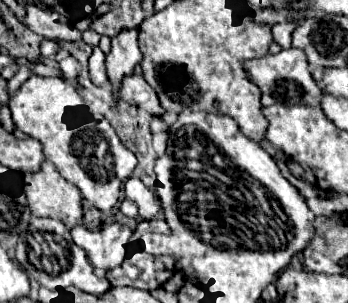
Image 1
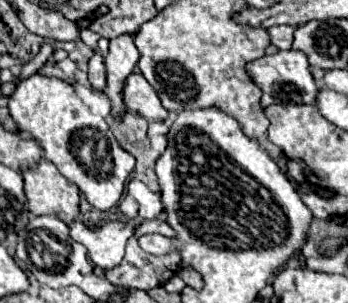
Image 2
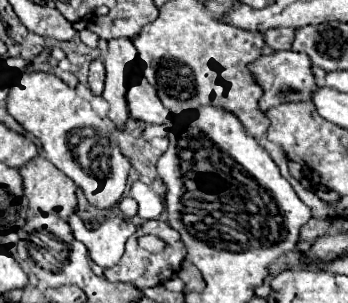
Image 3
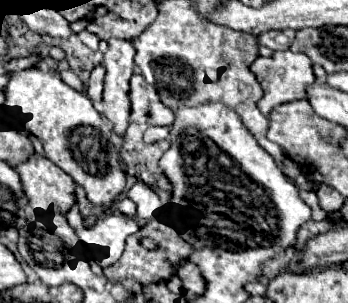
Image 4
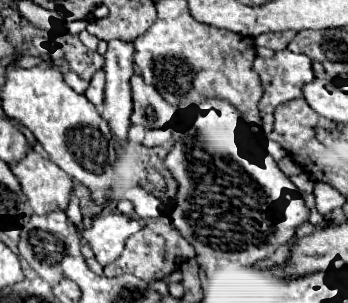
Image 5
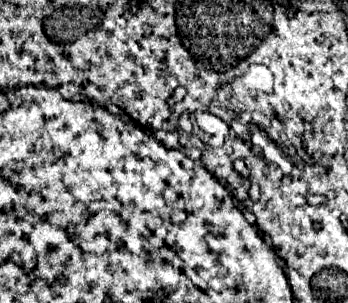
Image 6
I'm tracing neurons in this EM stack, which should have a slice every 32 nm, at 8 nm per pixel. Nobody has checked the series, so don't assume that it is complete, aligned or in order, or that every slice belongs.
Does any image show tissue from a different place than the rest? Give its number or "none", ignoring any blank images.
6

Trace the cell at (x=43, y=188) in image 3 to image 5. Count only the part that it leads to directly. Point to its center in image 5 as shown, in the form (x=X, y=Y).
(x=48, y=189)

